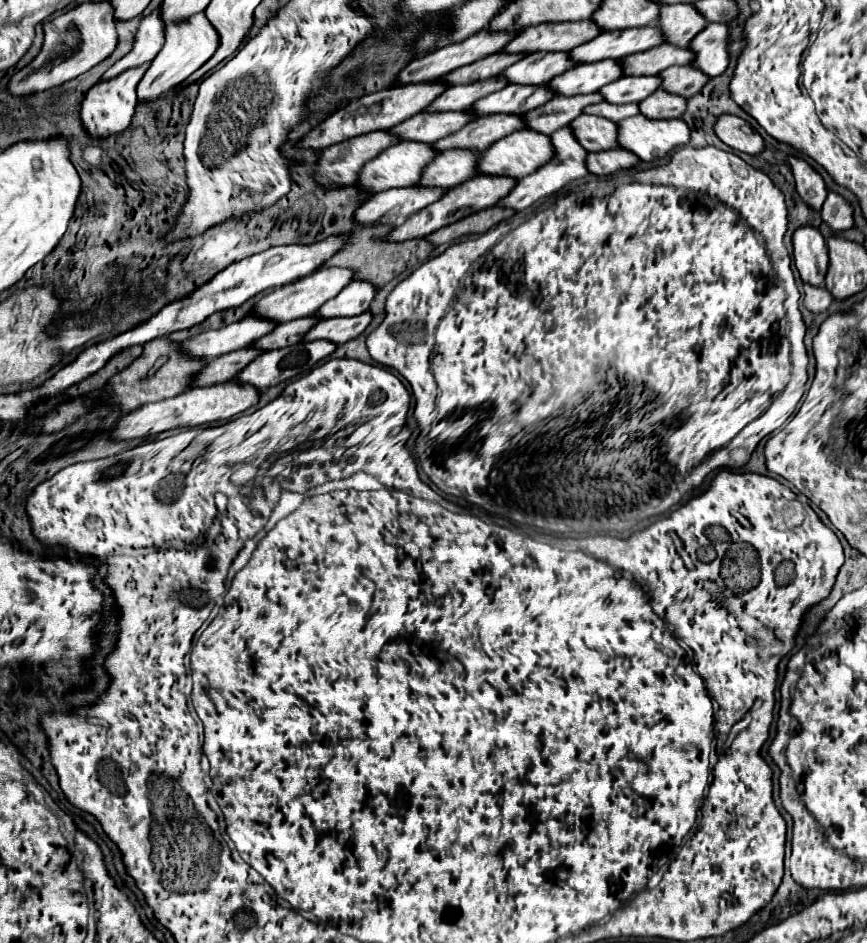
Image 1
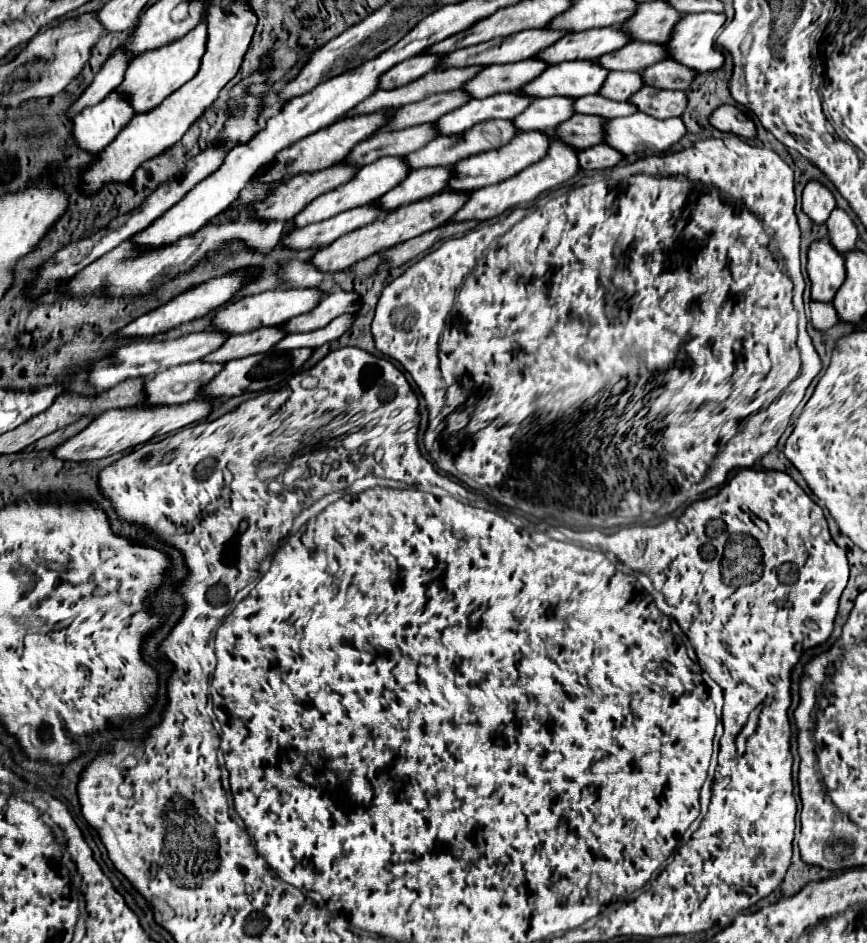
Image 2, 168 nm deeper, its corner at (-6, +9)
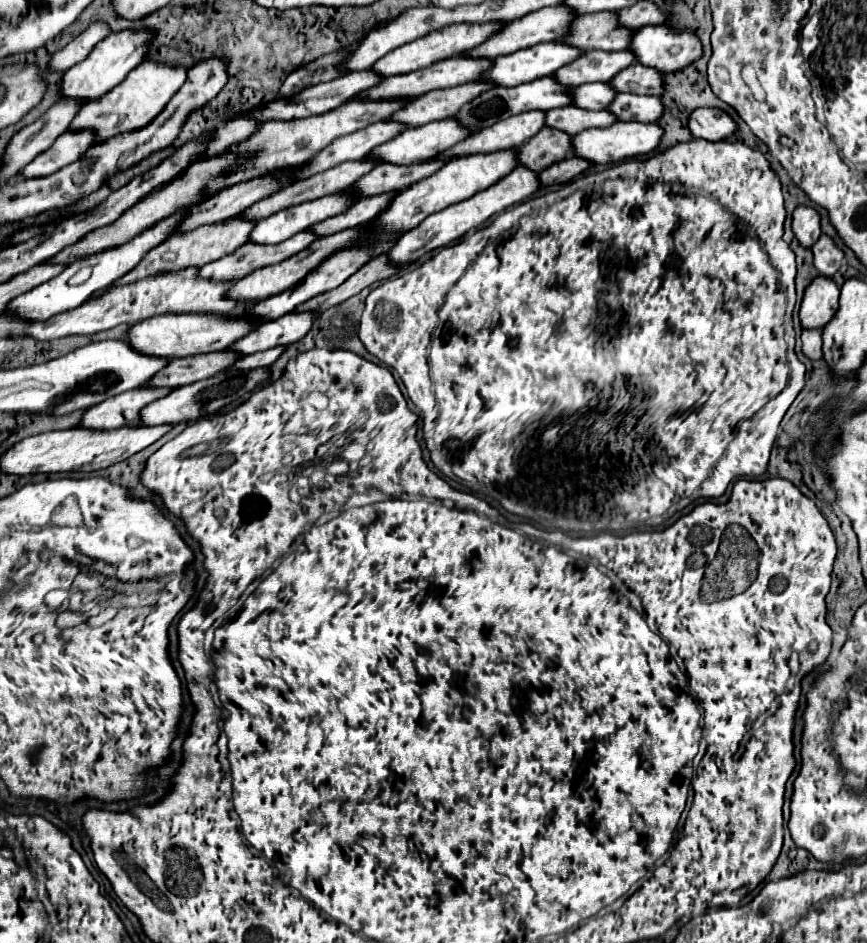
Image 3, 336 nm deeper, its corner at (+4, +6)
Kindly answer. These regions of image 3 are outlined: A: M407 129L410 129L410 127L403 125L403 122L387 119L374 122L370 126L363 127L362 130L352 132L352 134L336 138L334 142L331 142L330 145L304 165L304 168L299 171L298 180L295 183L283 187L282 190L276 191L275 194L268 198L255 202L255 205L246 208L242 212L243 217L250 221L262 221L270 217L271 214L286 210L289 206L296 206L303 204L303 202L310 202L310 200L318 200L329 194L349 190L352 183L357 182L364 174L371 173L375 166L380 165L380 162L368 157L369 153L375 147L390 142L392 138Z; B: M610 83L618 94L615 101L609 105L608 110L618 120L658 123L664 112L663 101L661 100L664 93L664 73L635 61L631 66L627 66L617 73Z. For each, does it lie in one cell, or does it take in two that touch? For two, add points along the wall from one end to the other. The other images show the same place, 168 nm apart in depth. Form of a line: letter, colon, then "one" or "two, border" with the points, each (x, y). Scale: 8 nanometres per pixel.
A: two, border (367, 157), (339, 162), (311, 176), (298, 179)
B: two, border (618, 93), (652, 94), (660, 97)

